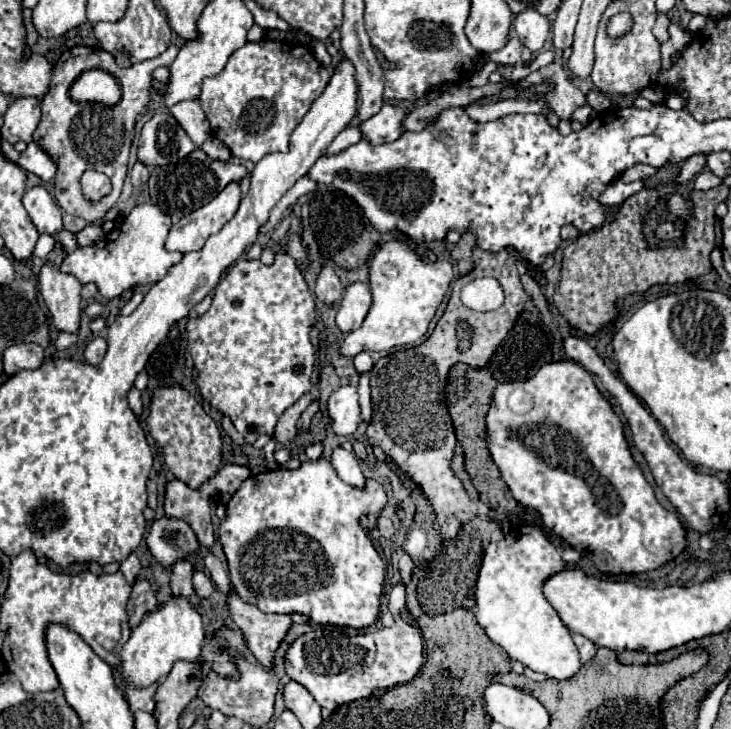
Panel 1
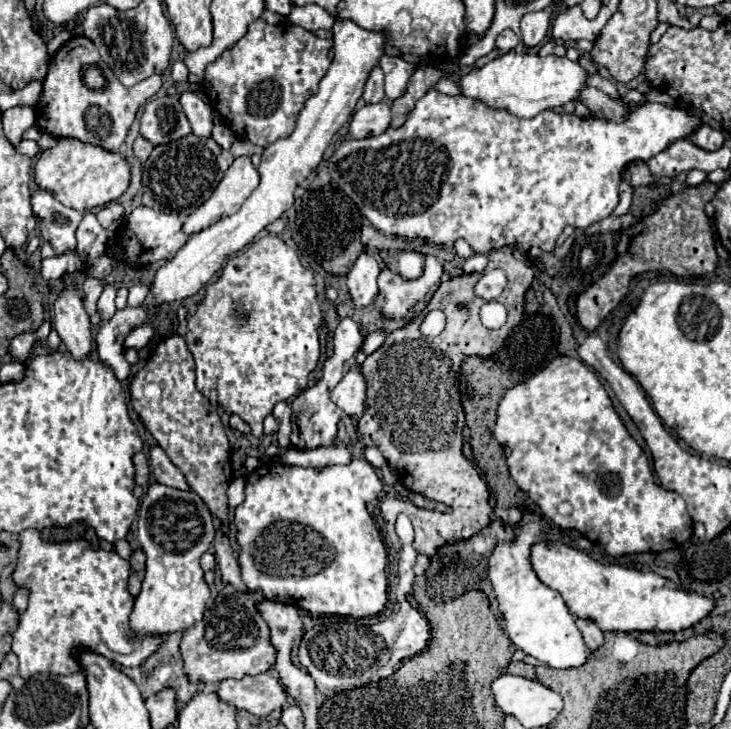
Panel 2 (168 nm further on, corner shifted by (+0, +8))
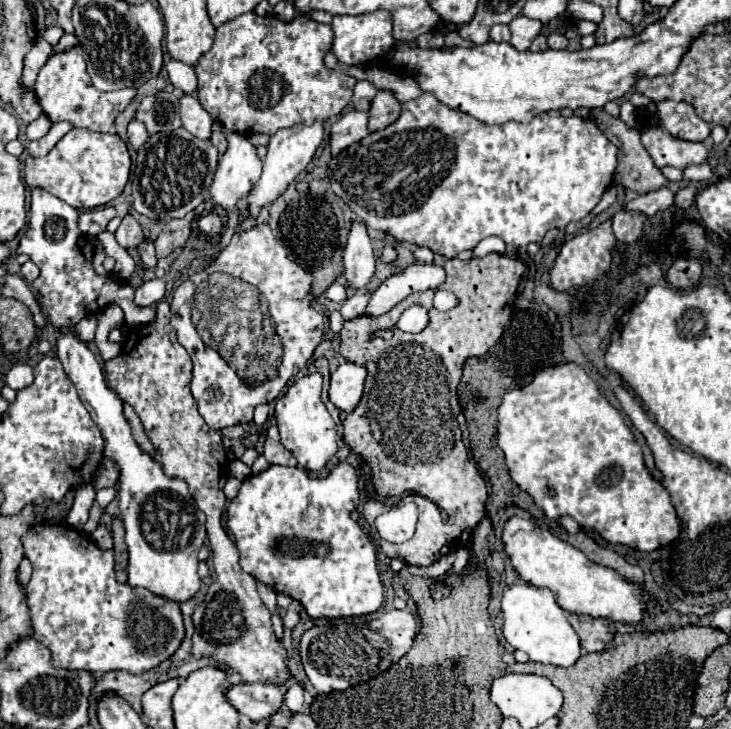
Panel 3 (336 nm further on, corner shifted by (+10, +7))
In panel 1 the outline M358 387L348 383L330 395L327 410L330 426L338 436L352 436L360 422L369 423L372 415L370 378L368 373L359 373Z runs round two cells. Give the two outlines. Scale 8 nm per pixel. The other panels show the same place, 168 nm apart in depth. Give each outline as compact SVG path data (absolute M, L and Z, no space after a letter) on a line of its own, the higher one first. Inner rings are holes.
M359 373L360 380L358 382L359 404L361 408L362 421L369 423L372 415L372 405L370 398L370 378L368 373Z
M343 383L332 393L327 405L327 420L333 420L330 426L335 434L350 437L362 422L358 387Z

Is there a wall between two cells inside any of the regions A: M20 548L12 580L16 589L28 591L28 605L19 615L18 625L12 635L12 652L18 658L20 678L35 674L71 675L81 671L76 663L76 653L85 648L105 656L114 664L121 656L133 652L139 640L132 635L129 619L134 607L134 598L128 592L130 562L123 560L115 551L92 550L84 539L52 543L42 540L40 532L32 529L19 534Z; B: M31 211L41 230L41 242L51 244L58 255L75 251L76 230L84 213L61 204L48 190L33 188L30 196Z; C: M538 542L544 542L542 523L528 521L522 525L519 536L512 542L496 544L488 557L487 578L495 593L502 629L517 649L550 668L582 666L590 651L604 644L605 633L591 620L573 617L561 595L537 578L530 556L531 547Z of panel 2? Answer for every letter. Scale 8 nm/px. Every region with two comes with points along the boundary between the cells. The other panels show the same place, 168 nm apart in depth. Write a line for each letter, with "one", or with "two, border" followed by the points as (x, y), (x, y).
A: one
B: one
C: two, border (576, 619), (576, 628), (590, 650)

